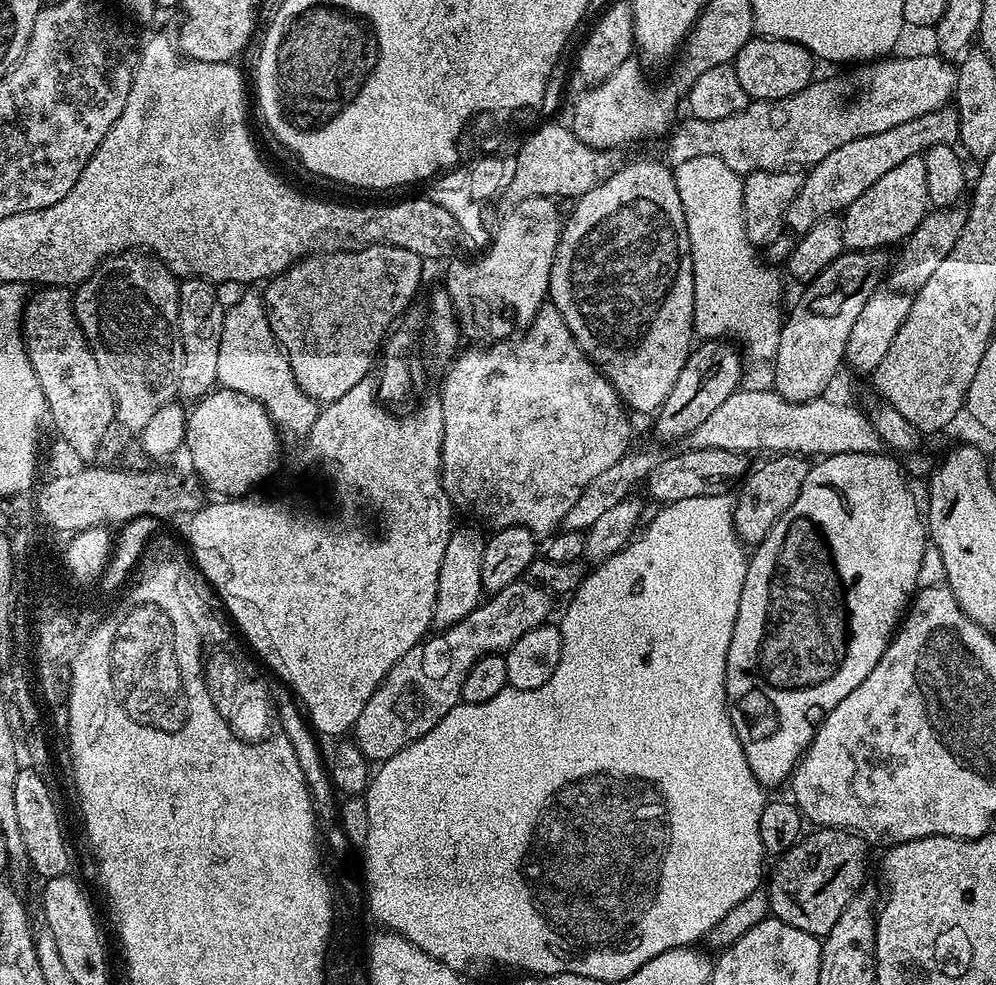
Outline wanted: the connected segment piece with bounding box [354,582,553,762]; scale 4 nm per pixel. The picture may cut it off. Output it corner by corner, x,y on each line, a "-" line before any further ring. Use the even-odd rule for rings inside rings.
517,582
506,586
501,592
491,593
487,599
477,604
476,609
466,614
466,618
443,629
440,635
444,636
436,637
432,634
423,642
415,644
386,674
378,690
374,690
366,706
362,706
362,714
358,714
354,743
359,746
362,755
370,762
389,760
391,756
406,750
406,746
434,730
434,726
438,726
438,722
442,722
442,718
446,718
446,714
450,714
450,710
461,703
462,682
466,682
466,674
470,674
474,662
478,662
483,656
506,653
527,631
543,625
552,612
552,600
553,597
544,588
538,588
531,582

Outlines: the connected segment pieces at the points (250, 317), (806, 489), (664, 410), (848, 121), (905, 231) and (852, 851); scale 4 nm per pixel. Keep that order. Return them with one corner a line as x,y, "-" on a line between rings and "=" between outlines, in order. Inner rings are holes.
244,290
240,297
231,305
227,305
225,314
224,314
224,329
222,330
222,346
218,346
218,374
216,375
216,382
220,388
229,388
235,392
241,392
246,394
250,398
254,398
263,406
263,408
268,412
268,417
271,420
276,421
277,425
281,429
289,428
292,432
300,432
300,434
307,433
309,426
314,422
316,413
318,411
317,401
311,400
310,397
302,390
302,386
298,386
298,382
294,378
294,370
290,370
290,362
286,357
284,357
284,349
277,344
274,334
272,333
272,327
268,324
268,314
264,306
264,301
262,299
261,293
259,291
252,292
256,290
=
838,453
817,459
806,474
806,482
802,482
802,490
798,490
798,498
794,498
794,506
786,510
774,522
770,534
761,544
755,545
748,561
746,582
742,586
742,598
738,602
738,618
734,622
734,634
730,638
730,650
726,654
726,702
730,722
734,726
734,734
738,734
738,742
742,742
742,750
746,754
746,762
750,762
750,770
754,778
758,778
765,790
772,790
779,784
789,783
796,763
800,761
804,751
810,746
816,729
824,715
854,686
862,683
862,678
878,666
878,658
888,649
906,609
912,602
918,588
918,566
922,566
922,554
926,547
926,520
922,508
916,505
912,492
908,489
905,469
901,461
891,460
887,454
876,453
=
700,342
693,347
666,402
653,417
655,420
652,430
655,441
664,444
674,444
676,440
683,441
711,416
728,396
739,389
742,376
741,353
738,348
736,353
735,347
737,348
737,345
732,342
=
939,55
932,56
900,56
897,60
880,58
869,68
860,72
860,85
856,88
852,100
844,104
844,86
836,80
813,79
807,88
798,94
790,94
777,100
752,100
738,114
730,114
730,118
717,120
681,119
669,131
664,144
663,159
675,166
682,162
690,162
690,158
713,156
722,158
730,170
734,170
741,178
750,172
782,172
796,170
803,166
811,166
822,162
830,150
838,150
838,146
846,146
846,142
854,142
854,138
866,138
870,134
882,134
902,122
910,122
922,118
922,114
930,114
934,110
945,107
953,99
956,91
956,68
947,59
=
924,157
906,158
906,162
898,162
894,170
886,170
870,190
854,198
851,206
844,209
842,238
845,249
865,252
871,248
887,249
887,244
899,245
912,235
929,211
=
825,828
816,830
813,836
805,835
800,843
775,861
772,881
766,884
771,915
790,926
798,926
798,930
806,930
806,934
823,938
865,883
864,863
868,860
868,851
870,848
864,837
846,828

